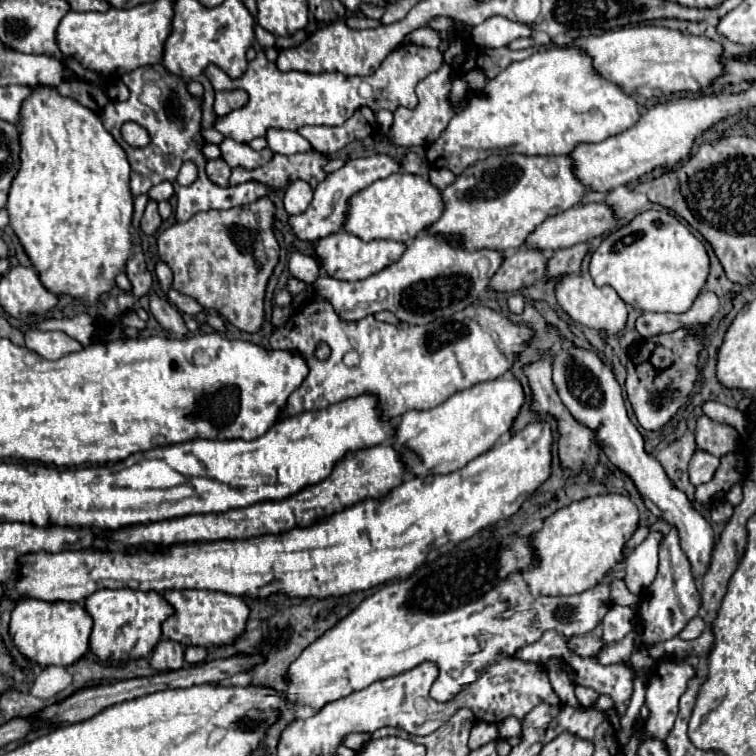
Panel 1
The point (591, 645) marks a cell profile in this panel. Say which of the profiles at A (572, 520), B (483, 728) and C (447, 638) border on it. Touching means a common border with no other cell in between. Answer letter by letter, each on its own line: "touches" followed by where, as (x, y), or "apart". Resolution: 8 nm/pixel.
A: apart
B: apart
C: touches (586, 633)

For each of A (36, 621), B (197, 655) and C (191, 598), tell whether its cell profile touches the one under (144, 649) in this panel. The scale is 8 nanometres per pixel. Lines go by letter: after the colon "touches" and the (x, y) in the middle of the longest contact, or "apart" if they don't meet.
A: touches (92, 624)
B: apart
C: touches (168, 615)

